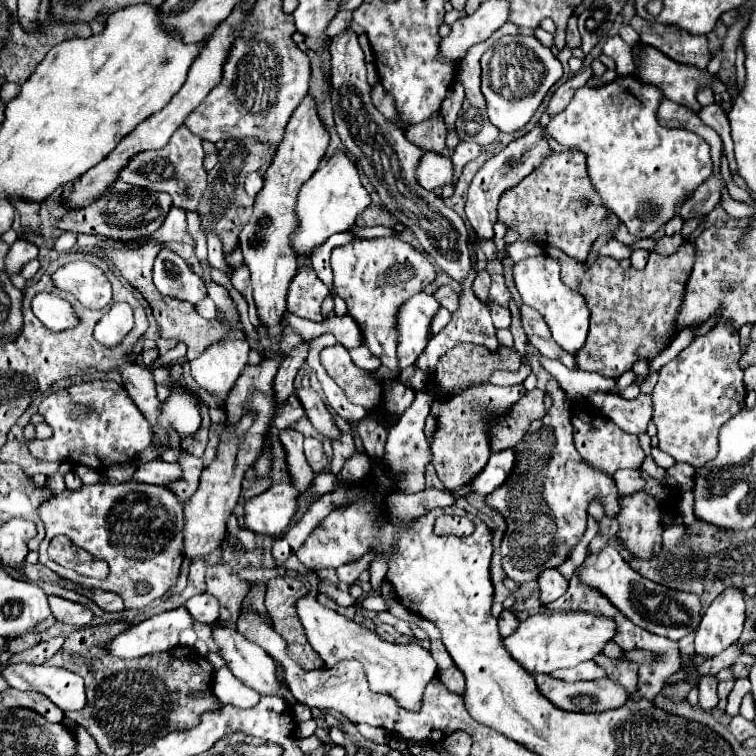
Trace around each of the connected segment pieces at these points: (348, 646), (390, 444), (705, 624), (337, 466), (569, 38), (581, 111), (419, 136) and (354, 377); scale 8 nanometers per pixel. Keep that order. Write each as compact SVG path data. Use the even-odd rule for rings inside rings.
M316 591L308 593L296 603L300 621L306 629L306 637L314 651L324 659L324 669L332 669L342 659L356 659L364 665L368 673L368 681L372 683L372 691L376 693L390 693L402 707L418 709L420 699L424 693L426 683L436 675L436 661L432 659L430 651L424 649L420 643L398 645L380 639L374 631L366 629L362 623L354 623L352 619L340 615L318 603Z
M418 391L414 403L404 411L400 421L390 429L388 439L386 439L384 461L392 469L396 469L396 473L398 471L404 473L404 479L402 479L402 485L400 485L400 491L404 491L404 493L416 493L416 491L422 491L426 487L424 471L426 471L426 465L432 459L430 445L426 443L426 437L424 437L424 421L426 421L428 413L430 413L430 395L426 391Z
M726 589L706 609L694 637L694 653L700 657L716 657L734 645L744 625L744 599L740 589Z
M342 433L341 437L332 441L333 460L331 463L331 473L337 475L346 459L355 453L355 445L353 436L350 433Z
M572 15L570 21L568 21L568 29L566 29L566 45L570 49L574 47L580 47L580 33L578 33L578 27L576 27L576 17Z
M616 77L612 83L602 87L580 87L572 97L570 105L550 119L546 133L568 149L582 151L588 159L588 177L596 185L596 193L604 201L608 211L626 225L628 233L640 239L652 237L660 227L664 227L682 205L684 197L690 195L698 185L702 185L712 175L712 159L708 143L688 129L666 129L656 121L656 109L664 99L662 91L644 85L636 77Z
M436 113L436 117L430 117L428 121L420 125L408 127L406 137L418 145L424 151L434 151L440 153L444 149L444 139L446 139L446 127L442 121L442 115Z
M334 345L322 351L322 365L328 375L344 389L348 401L362 407L376 407L384 399L382 381L376 379L370 371L360 369L352 363L346 347Z

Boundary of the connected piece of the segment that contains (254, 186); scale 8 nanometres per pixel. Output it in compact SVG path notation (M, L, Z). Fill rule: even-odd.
M250 173L250 175L246 177L244 189L246 189L246 193L248 193L250 197L254 197L262 187L264 187L264 177L262 177L262 175L258 175L258 173Z

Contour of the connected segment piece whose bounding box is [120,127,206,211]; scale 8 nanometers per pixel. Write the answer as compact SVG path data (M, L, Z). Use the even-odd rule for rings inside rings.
M180 127L170 143L158 151L146 151L136 155L122 171L120 181L130 183L134 187L144 187L150 191L164 191L172 195L174 205L186 211L196 211L196 205L202 195L202 185L206 185L206 169L204 169L204 151L202 139L194 137L186 127Z

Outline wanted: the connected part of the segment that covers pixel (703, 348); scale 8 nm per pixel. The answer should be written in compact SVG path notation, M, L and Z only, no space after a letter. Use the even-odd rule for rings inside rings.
M720 323L706 335L696 337L692 345L660 369L660 379L652 391L652 421L658 427L658 447L672 455L676 463L690 463L698 469L716 455L720 427L744 407L746 389L738 367L740 355L738 333Z

